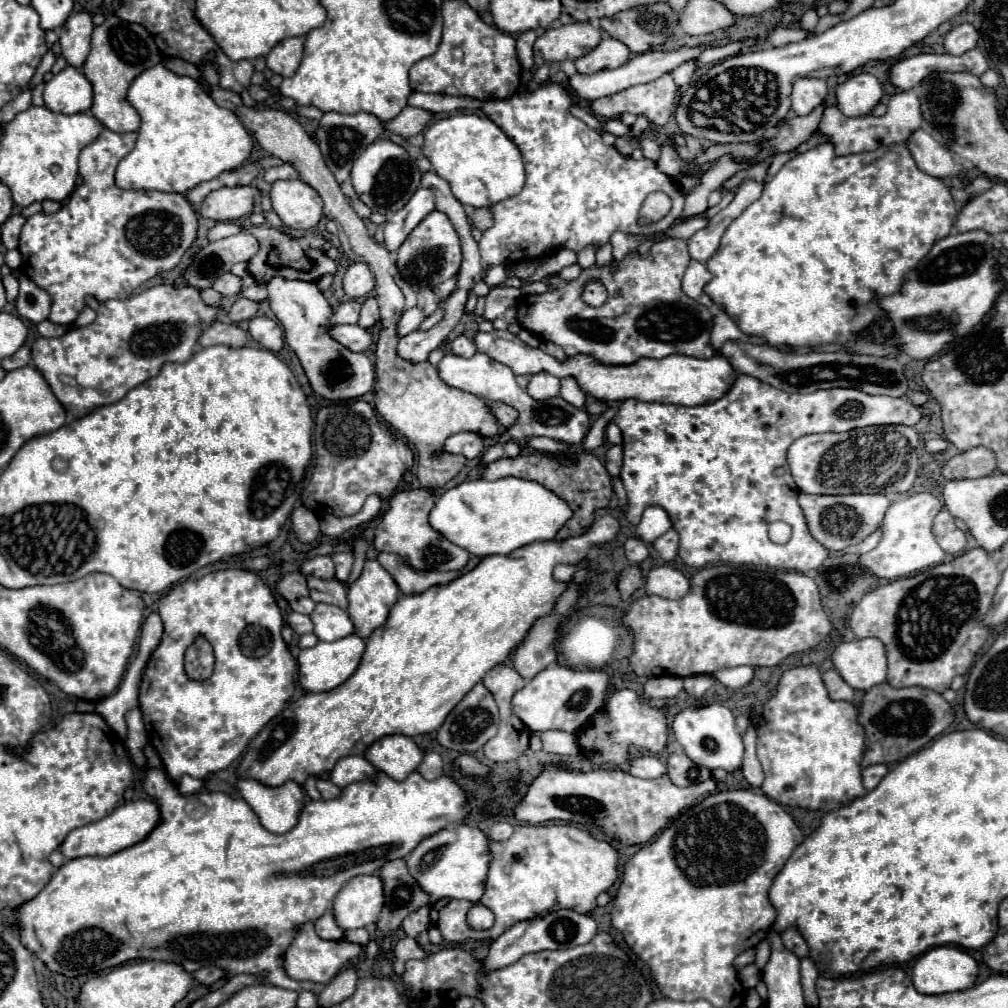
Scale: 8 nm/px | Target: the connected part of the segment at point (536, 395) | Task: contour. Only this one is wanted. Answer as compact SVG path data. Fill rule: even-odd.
M550 373L532 375L526 391L536 401L548 401L548 399L560 395L560 379L550 375Z

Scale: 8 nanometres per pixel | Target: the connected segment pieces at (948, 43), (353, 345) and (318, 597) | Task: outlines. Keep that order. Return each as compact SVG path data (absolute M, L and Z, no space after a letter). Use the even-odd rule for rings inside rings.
M962 23L944 37L944 47L950 55L966 53L968 49L974 49L978 43L978 31L970 23Z
M332 325L328 333L332 333L334 341L340 341L340 345L352 351L364 351L372 343L372 333L358 325Z
M306 577L308 579L308 587L310 587L310 597L316 603L330 603L336 605L340 609L348 609L348 597L346 597L346 587L336 581L324 581L324 579L316 579L316 577Z

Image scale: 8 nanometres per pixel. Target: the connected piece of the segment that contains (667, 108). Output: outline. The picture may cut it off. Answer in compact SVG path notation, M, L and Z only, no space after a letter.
M664 73L664 77L658 77L656 81L650 81L646 85L634 85L620 93L614 93L612 97L600 97L596 101L590 101L588 109L594 117L600 117L600 119L616 119L616 117L622 117L622 113L634 113L634 115L646 117L656 127L664 127L674 115L674 109L678 103L678 91L680 87L674 83L672 73Z

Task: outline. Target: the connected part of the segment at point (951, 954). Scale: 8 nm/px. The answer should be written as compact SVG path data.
M940 945L918 957L912 981L920 993L940 995L970 989L976 975L978 965L972 955L954 945Z

